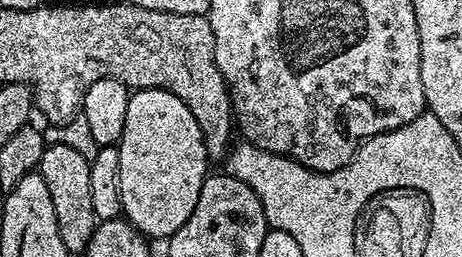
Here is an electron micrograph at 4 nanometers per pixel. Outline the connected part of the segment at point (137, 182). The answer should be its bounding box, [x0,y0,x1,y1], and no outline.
[118,89,210,239]

